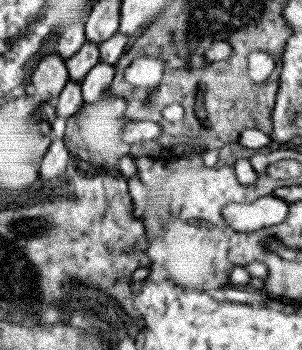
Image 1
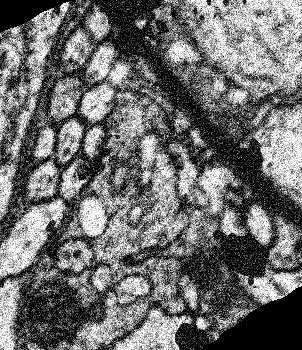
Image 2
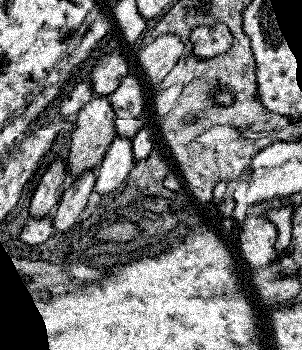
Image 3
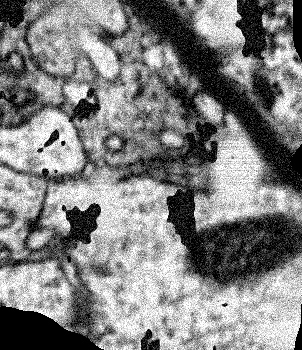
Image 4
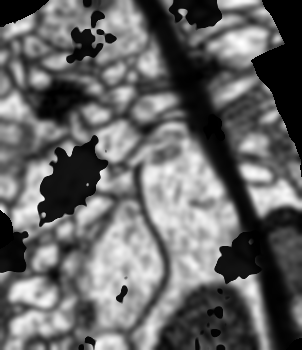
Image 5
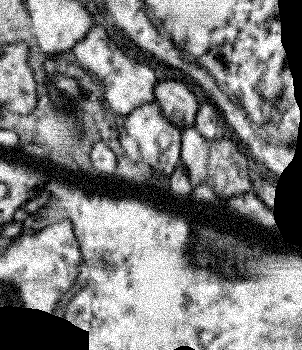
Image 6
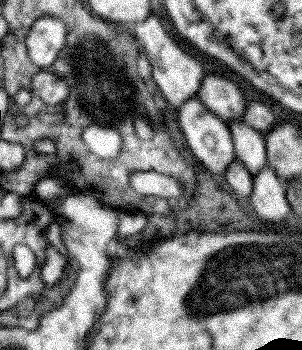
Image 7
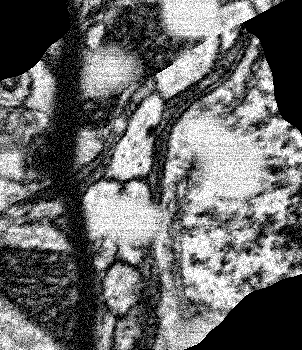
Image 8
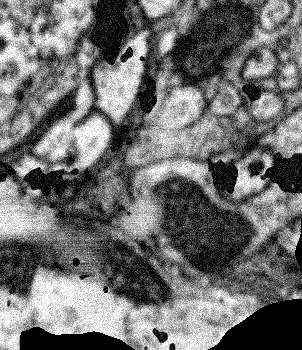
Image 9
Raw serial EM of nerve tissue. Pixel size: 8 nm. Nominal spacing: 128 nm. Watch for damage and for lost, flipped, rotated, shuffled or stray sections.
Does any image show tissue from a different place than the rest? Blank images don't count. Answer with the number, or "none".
5

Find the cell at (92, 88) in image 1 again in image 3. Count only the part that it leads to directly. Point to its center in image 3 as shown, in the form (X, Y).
(142, 145)

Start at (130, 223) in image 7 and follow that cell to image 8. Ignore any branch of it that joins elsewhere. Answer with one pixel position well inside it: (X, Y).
(45, 95)

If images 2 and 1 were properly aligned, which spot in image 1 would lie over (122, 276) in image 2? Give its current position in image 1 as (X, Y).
(218, 77)

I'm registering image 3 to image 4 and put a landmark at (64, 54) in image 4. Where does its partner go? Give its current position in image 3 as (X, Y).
(193, 110)

